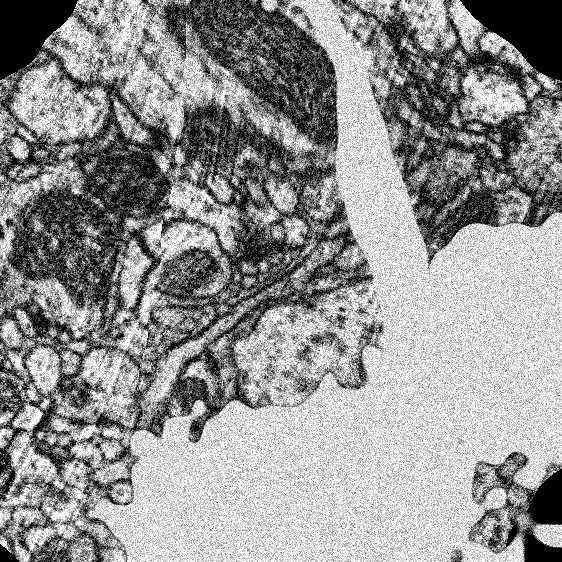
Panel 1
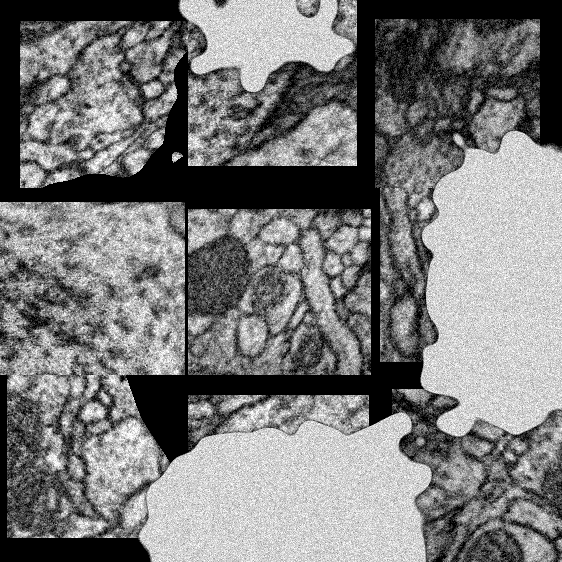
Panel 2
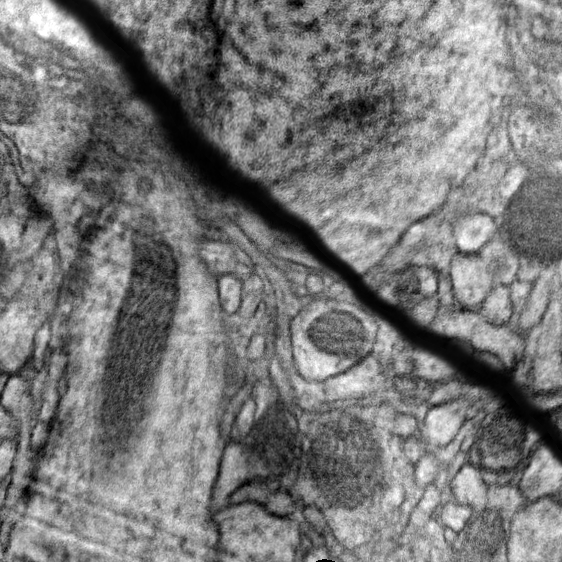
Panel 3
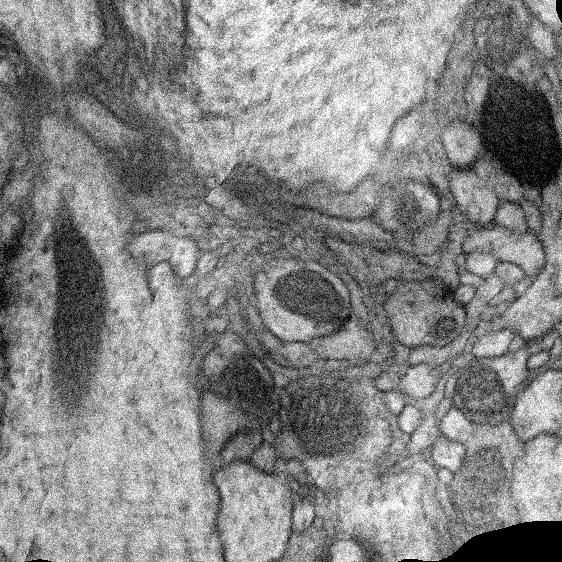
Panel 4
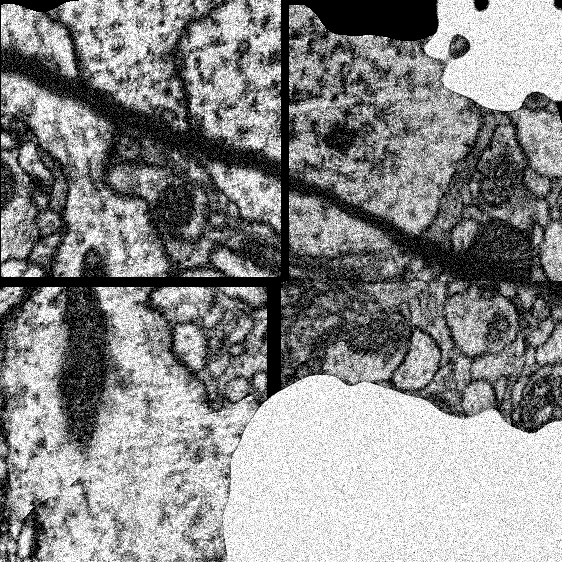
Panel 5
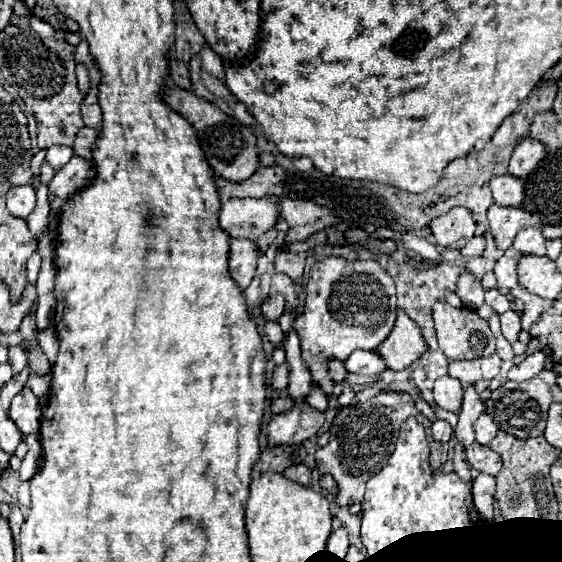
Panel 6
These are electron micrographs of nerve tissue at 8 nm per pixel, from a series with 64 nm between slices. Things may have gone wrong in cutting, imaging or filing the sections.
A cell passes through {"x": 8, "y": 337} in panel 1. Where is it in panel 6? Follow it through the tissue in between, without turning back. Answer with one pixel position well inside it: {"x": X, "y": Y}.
{"x": 442, "y": 431}

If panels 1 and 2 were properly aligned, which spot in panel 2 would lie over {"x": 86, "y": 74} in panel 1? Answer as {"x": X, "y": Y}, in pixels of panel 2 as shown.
{"x": 137, "y": 507}

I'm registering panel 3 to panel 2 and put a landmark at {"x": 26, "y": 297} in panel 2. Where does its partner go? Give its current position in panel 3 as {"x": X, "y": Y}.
{"x": 359, "y": 116}

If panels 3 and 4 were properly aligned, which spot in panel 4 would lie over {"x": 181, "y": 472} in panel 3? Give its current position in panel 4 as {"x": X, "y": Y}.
{"x": 162, "y": 428}

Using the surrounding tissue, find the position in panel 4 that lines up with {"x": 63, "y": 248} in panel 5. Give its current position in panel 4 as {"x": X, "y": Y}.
{"x": 31, "y": 192}

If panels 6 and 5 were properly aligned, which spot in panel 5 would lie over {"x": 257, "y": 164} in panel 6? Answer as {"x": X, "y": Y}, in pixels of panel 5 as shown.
{"x": 214, "y": 226}

